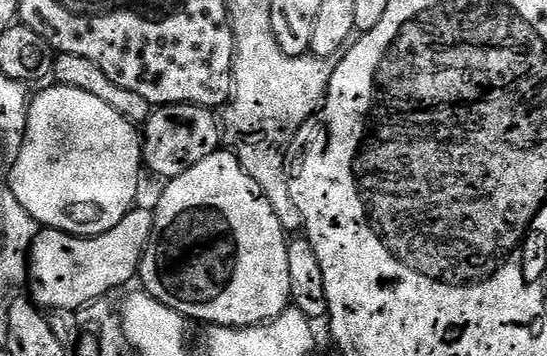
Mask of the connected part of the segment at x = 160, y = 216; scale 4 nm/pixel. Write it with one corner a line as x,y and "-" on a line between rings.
218,151
207,155
199,163
195,163
187,171
183,171
179,176
172,178
169,185
161,193
161,198
157,201
157,209
152,210
153,230
149,236
149,242
145,248
145,254
141,257
141,267
139,270
139,281
142,281
144,292
149,293
159,303
179,311
190,322
209,321
210,326
230,325
236,329
245,329
248,325
261,325
265,321
273,321
284,309
290,308
291,302
291,280
290,268
288,267
288,247
287,232
280,225
279,218
272,210
272,205
266,197
261,185
239,163
239,159
231,151

